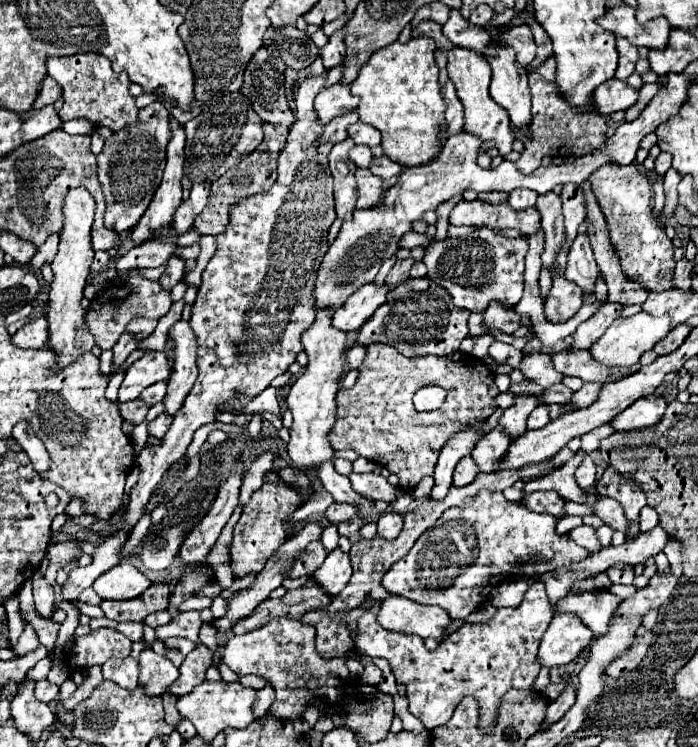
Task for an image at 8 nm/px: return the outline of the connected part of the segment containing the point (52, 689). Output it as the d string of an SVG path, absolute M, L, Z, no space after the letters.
M40 680L38 684L36 684L36 698L38 700L42 700L42 702L52 702L56 696L58 696L58 686L56 684L50 684L48 680Z

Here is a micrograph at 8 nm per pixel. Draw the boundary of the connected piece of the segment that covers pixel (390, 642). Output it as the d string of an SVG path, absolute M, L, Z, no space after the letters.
M536 582L534 586L530 586L530 590L526 592L522 604L518 608L500 608L496 612L496 616L490 622L480 622L480 624L464 624L462 628L458 628L454 634L448 636L448 640L444 644L440 644L436 650L426 650L422 638L418 636L410 636L410 634L398 634L398 632L390 632L384 630L378 622L376 622L376 614L378 614L378 606L380 602L376 602L360 620L358 620L358 634L350 634L354 646L370 656L370 658L386 658L392 666L392 672L396 676L396 682L406 686L406 698L410 702L408 710L422 720L422 724L428 730L434 730L442 724L446 724L450 720L450 716L454 714L454 708L458 706L458 702L472 694L478 704L480 704L480 716L488 722L492 722L496 718L500 700L504 696L504 692L508 688L532 688L534 680L540 672L538 666L538 644L542 634L546 632L550 620L552 620L552 608L546 596L546 590L542 586L542 582Z

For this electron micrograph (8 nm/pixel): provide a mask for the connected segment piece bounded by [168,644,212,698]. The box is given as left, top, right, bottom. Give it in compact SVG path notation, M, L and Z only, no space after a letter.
M198 644L194 652L190 652L186 656L186 660L180 666L180 678L170 686L170 694L180 698L184 694L188 694L194 686L198 686L206 674L206 668L212 664L212 654L204 644Z

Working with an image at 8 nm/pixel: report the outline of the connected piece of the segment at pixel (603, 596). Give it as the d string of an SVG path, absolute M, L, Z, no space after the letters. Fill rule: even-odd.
M608 590L584 592L584 594L568 594L558 602L560 612L576 614L580 620L594 632L594 636L602 636L608 632L614 610L618 610L622 598L610 594Z

